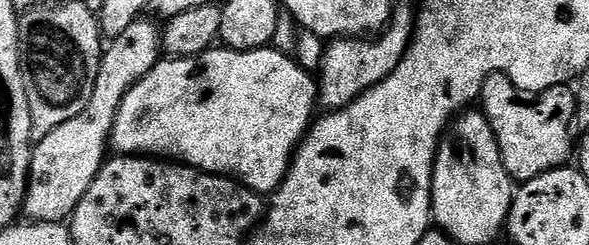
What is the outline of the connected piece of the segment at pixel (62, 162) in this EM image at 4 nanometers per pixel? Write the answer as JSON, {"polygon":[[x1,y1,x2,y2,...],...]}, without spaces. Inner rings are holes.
{"polygon":[[141,17,118,33,118,37,108,39,98,65,98,81,94,81,94,93,86,109,78,113,78,117,66,121,66,125,58,125,54,133,33,146,22,208,23,214,28,214,27,218,33,224,63,224,71,220,82,197,86,197,90,185,94,185,109,154,114,121,126,93,130,93,130,89,138,85,138,81,142,81,142,77,146,77,146,73,150,73,162,58,161,28,155,25,151,18]]}

